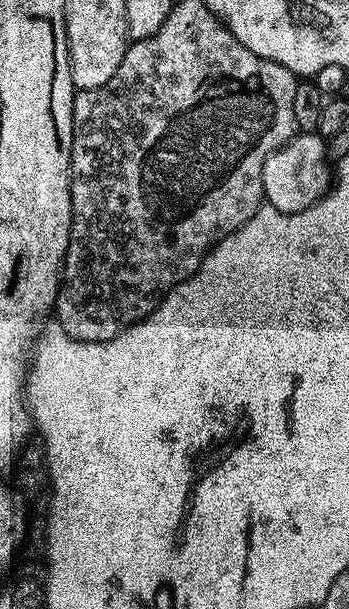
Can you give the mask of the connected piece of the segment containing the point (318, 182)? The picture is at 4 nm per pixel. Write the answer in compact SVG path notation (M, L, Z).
M302 132L290 137L283 148L278 148L264 162L262 195L269 207L281 212L299 212L312 205L332 184L332 172L326 169L327 141L313 132Z

